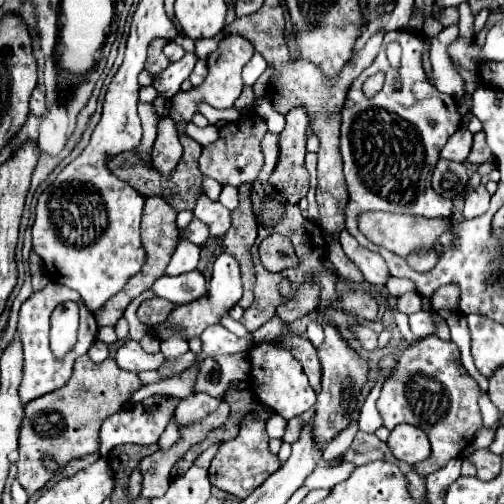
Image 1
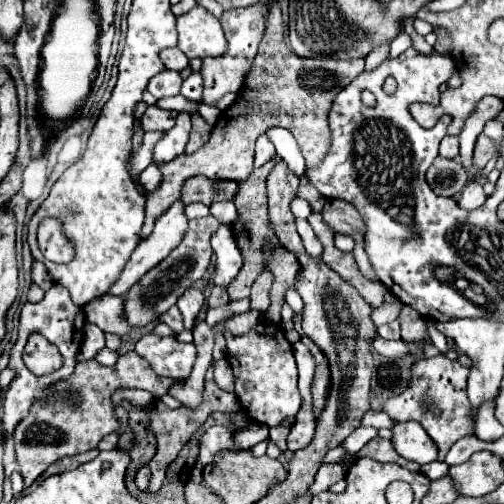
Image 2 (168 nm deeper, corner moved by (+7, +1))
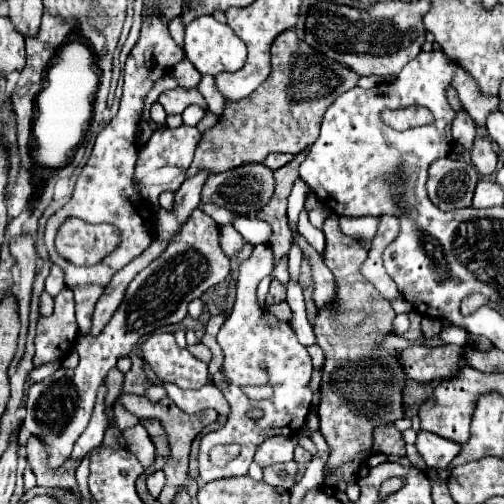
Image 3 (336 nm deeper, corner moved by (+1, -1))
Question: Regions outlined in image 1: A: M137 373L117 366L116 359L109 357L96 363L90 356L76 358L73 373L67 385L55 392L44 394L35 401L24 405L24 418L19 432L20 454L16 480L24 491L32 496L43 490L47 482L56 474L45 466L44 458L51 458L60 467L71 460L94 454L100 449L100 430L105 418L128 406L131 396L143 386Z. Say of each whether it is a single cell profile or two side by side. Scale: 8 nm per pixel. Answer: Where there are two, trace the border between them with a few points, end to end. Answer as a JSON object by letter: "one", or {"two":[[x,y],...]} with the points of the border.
{"A":"one"}

